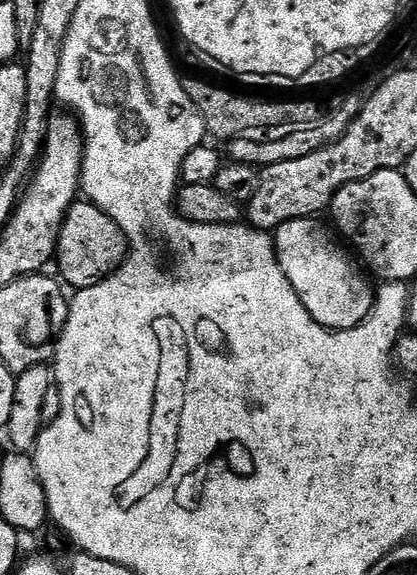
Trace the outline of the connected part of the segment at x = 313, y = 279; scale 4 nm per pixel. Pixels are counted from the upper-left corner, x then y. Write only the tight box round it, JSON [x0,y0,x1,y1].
[272,217,375,331]

